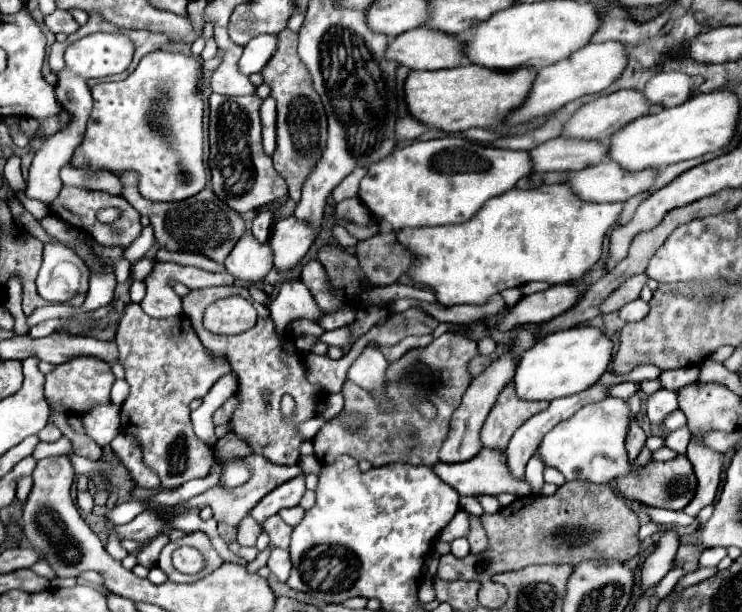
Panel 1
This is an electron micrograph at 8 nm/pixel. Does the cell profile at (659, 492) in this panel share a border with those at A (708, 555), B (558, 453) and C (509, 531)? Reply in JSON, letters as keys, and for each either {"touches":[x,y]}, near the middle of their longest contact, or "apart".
{"A":"apart","B":{"touches":[622,475]},"C":{"touches":[620,494]}}

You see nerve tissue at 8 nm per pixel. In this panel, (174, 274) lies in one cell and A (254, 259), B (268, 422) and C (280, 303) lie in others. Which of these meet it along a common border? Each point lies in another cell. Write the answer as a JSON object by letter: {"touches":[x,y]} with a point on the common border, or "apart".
{"A":{"touches":[230,274]},"B":{"touches":[212,286]},"C":"apart"}

